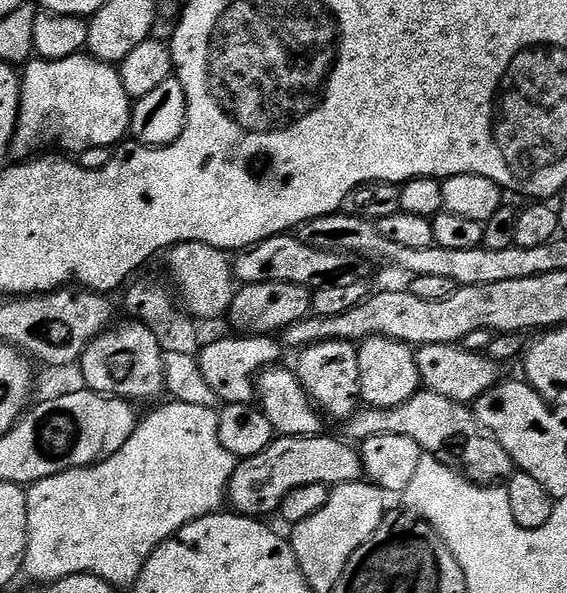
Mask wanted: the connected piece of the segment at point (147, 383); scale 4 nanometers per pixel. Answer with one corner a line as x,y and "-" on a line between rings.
142,323
110,327
96,337
79,362
84,384
106,397
123,397
130,402
149,401
165,389
164,359
155,335

